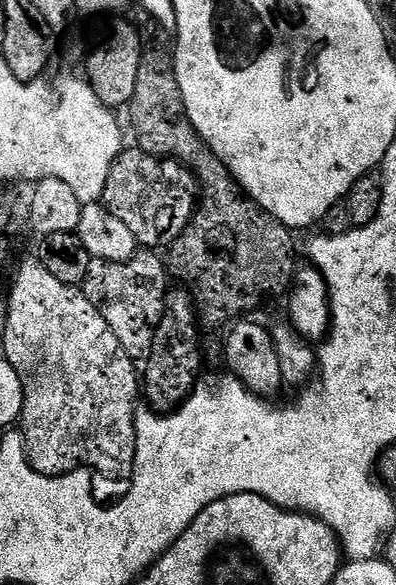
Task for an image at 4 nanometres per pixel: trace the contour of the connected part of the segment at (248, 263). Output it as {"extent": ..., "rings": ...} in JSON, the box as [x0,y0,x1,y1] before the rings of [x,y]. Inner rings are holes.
{"extent":[130,45,298,323],"rings":[[[152,45],[145,46],[143,50],[146,57],[140,57],[138,61],[138,81],[134,84],[134,97],[130,104],[132,127],[136,130],[137,141],[140,142],[137,143],[139,150],[183,163],[196,176],[200,190],[192,220],[172,246],[167,248],[167,270],[175,282],[176,279],[180,282],[177,284],[186,285],[201,320],[209,319],[212,323],[220,323],[223,319],[239,320],[243,311],[252,311],[259,305],[263,295],[272,295],[279,287],[287,288],[291,284],[298,266],[296,247],[292,244],[293,232],[285,223],[279,223],[270,213],[266,213],[266,209],[249,199],[228,166],[208,150],[204,139],[198,129],[194,129],[186,113],[186,105],[182,101],[182,93],[176,80],[173,52],[169,48],[167,51],[164,47]]]}

